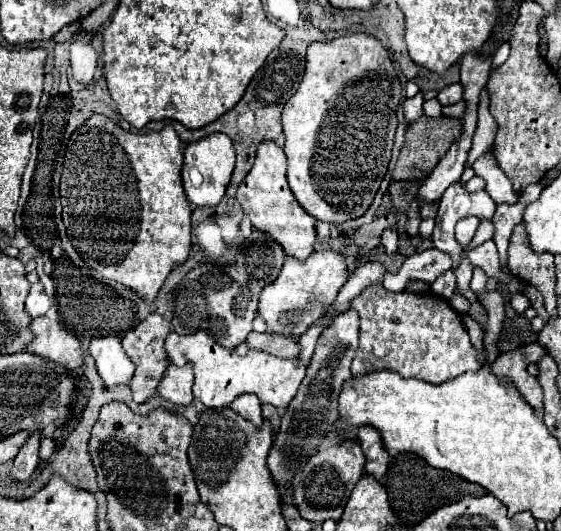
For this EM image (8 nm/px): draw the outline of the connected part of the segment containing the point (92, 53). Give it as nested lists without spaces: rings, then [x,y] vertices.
[[[72,42],[70,48],[70,60],[72,60],[72,74],[78,82],[90,84],[94,78],[94,70],[98,66],[98,52],[84,42]]]

